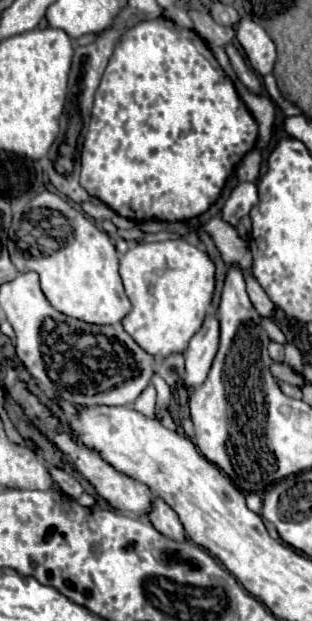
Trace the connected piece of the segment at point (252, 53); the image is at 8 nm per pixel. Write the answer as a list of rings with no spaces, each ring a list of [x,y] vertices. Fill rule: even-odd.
[[[242,18],[236,28],[236,38],[246,52],[250,66],[262,76],[270,74],[274,68],[276,50],[274,50],[274,42],[266,34],[266,30],[262,26],[258,26],[254,20]]]

